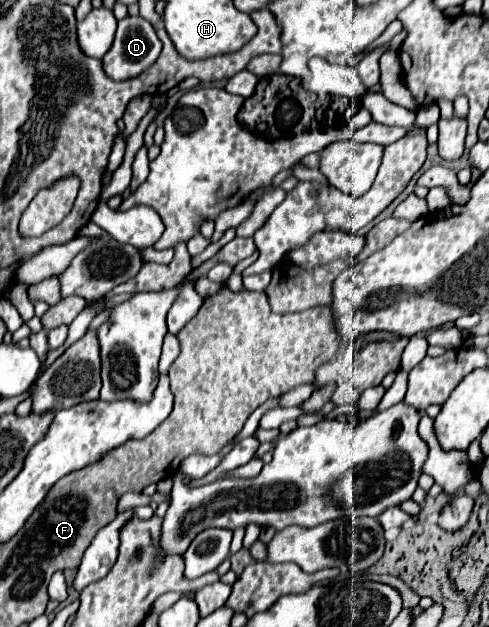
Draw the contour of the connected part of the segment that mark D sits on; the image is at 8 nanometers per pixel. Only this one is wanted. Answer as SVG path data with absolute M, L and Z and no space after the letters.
M126 16L118 22L114 44L102 58L104 70L112 80L140 76L140 72L154 64L160 48L162 44L148 20L142 16Z

